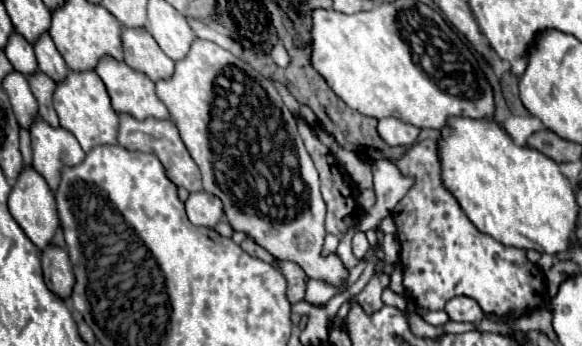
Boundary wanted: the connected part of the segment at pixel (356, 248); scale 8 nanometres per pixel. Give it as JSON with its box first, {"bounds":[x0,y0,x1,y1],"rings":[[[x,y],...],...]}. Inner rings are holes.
{"bounds":[353,231,369,259],"rings":[[[355,231],[355,235],[353,235],[353,255],[357,259],[363,259],[367,247],[369,247],[369,241],[367,241],[365,233],[363,231]]]}

